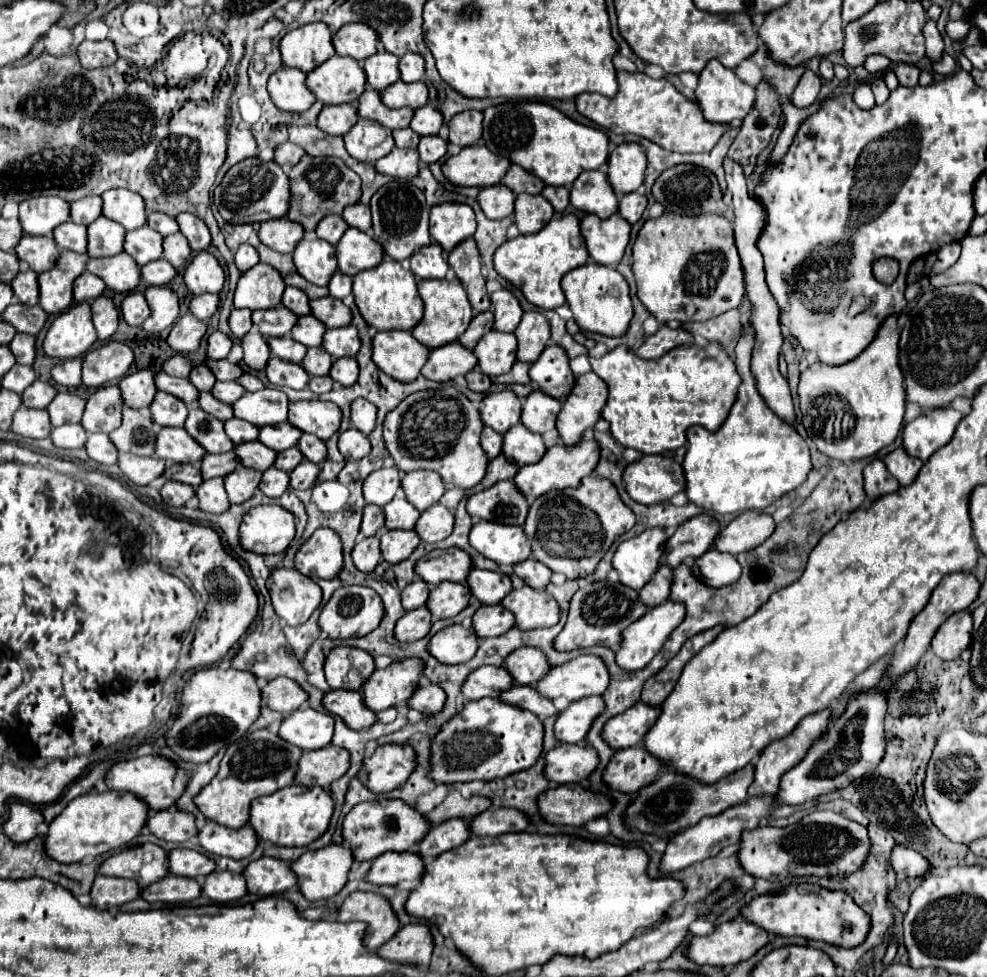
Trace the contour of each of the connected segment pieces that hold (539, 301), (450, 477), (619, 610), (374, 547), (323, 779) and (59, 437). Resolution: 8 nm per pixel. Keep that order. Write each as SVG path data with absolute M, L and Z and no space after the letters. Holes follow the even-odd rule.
M563 214L555 216L541 232L531 236L517 236L513 240L507 240L497 248L493 256L495 270L509 280L513 286L517 286L527 302L543 308L543 310L555 310L565 302L563 290L561 290L561 278L573 268L579 268L589 262L589 250L585 246L581 228L579 228L577 214Z
M455 386L439 390L419 390L407 396L395 410L389 412L383 424L385 444L399 470L435 470L443 482L455 488L469 490L487 474L487 452L481 448L481 414L479 408ZM439 464L439 466L423 466Z
M591 582L585 588L579 588L571 600L571 610L565 628L555 638L557 650L575 650L587 646L611 646L617 648L623 642L623 630L639 620L647 612L647 606L641 602L639 592L621 584L621 582Z
M379 536L359 540L353 548L353 562L361 572L373 572L375 566L381 562Z
M325 746L321 750L303 752L297 770L297 784L329 788L337 778L349 770L349 752L339 746Z
M65 424L61 428L53 428L51 440L57 448L81 448L85 446L87 432L81 424Z

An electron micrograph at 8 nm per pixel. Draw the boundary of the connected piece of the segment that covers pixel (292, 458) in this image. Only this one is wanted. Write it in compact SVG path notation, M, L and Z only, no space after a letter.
M287 448L285 452L277 454L277 464L275 468L283 468L285 472L291 472L293 468L297 468L303 460L303 454L297 448Z

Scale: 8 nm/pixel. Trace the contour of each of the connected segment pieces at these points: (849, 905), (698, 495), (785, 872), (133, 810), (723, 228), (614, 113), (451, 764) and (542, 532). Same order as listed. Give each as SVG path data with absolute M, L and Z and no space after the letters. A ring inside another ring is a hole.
M791 884L775 894L757 896L747 908L743 908L741 914L769 934L803 936L841 948L859 946L871 930L871 918L853 902L851 896L845 892L831 892L815 884Z
M745 326L741 342L735 346L735 364L743 376L737 402L733 404L727 420L717 432L709 432L703 426L691 426L687 430L687 454L683 470L687 478L689 502L703 510L719 514L733 514L745 510L765 510L781 496L797 490L811 472L811 456L807 442L785 420L773 414L773 410L761 400L753 374L749 370L753 350L753 332ZM741 508L741 510L725 510Z
M817 810L807 814L801 822L787 828L759 826L753 832L745 832L741 840L739 860L743 868L755 878L769 882L781 882L785 878L819 876L819 878L845 878L863 868L871 856L871 840L867 828L841 814Z
M107 790L101 794L83 794L67 804L67 808L49 824L49 832L45 836L45 850L57 862L73 864L85 858L95 858L117 850L137 838L141 828L147 824L149 804L141 802L137 796L129 792Z
M667 212L659 218L649 218L643 224L633 246L633 272L637 278L637 296L659 324L665 324L669 320L709 320L721 312L737 308L745 294L743 270L739 264L731 222L725 216L717 214L681 216Z
M617 72L617 80L619 80L619 92L615 98L607 98L601 94L581 94L575 98L577 110L603 128L611 126L613 132L617 134L637 134L649 138L669 152L709 152L717 144L721 134L729 128L723 124L719 126L707 122L699 106L695 102L689 102L685 96L681 96L681 92L665 78L653 80L643 72L633 72L633 74ZM681 104L683 104L683 116L681 116Z
M499 698L467 702L463 710L433 738L429 776L439 784L453 784L467 780L493 780L527 770L543 752L543 734L543 722L533 712L505 704Z
M587 476L581 480L579 488L565 488L561 492L551 490L537 496L531 502L523 530L529 536L533 556L539 562L549 566L553 572L561 572L575 580L591 576L615 538L629 532L633 524L633 510L623 504L615 484L599 476Z

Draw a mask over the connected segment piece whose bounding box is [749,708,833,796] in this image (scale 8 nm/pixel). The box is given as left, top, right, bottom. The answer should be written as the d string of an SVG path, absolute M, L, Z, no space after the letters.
M825 708L825 710L815 712L815 714L809 714L809 716L805 716L805 720L801 720L801 724L797 724L797 728L789 736L785 736L781 740L775 740L773 744L769 744L769 748L765 748L765 752L761 752L761 756L759 756L757 764L755 764L755 780L749 786L749 796L775 794L777 788L779 788L779 778L789 768L793 768L805 756L805 752L809 750L809 746L813 744L813 740L817 736L821 736L821 732L825 732L825 728L831 722L831 714L833 714L831 708Z

